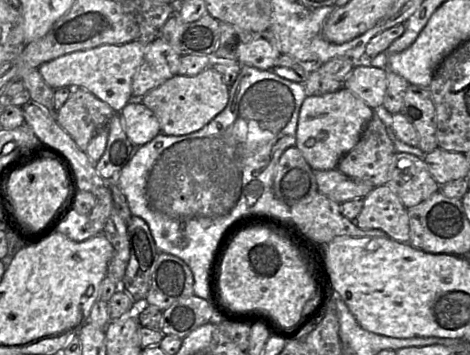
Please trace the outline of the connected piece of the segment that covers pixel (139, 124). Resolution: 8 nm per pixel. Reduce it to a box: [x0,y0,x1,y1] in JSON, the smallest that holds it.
[120,102,161,147]

